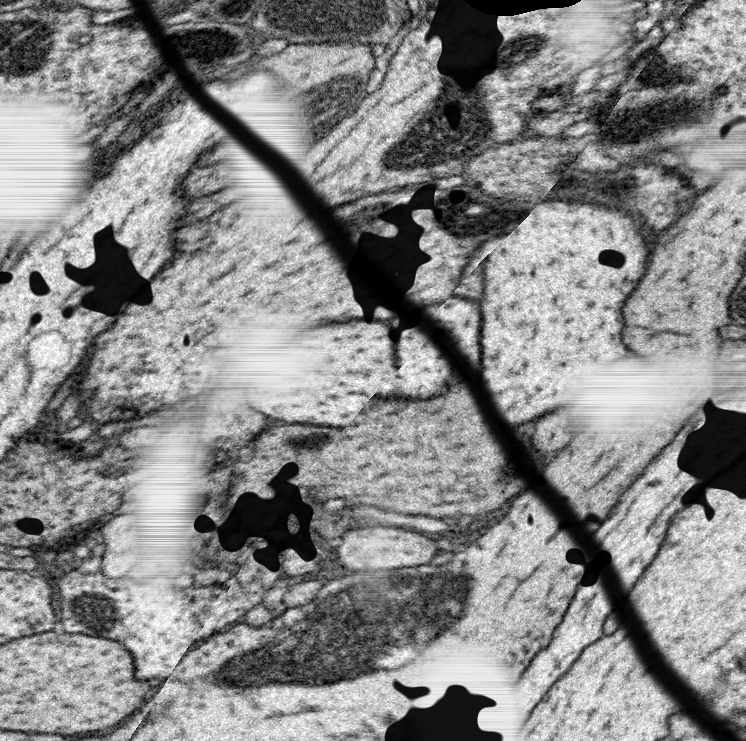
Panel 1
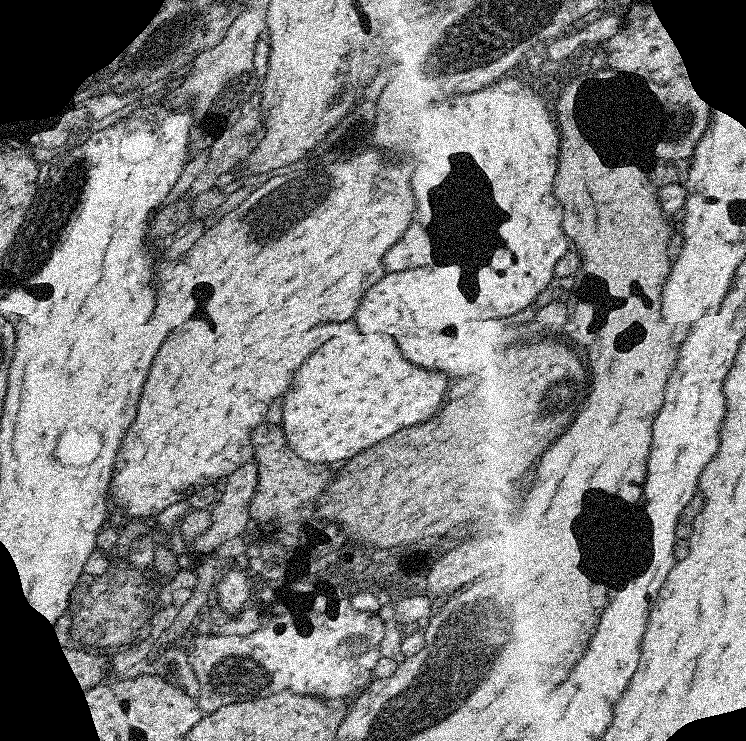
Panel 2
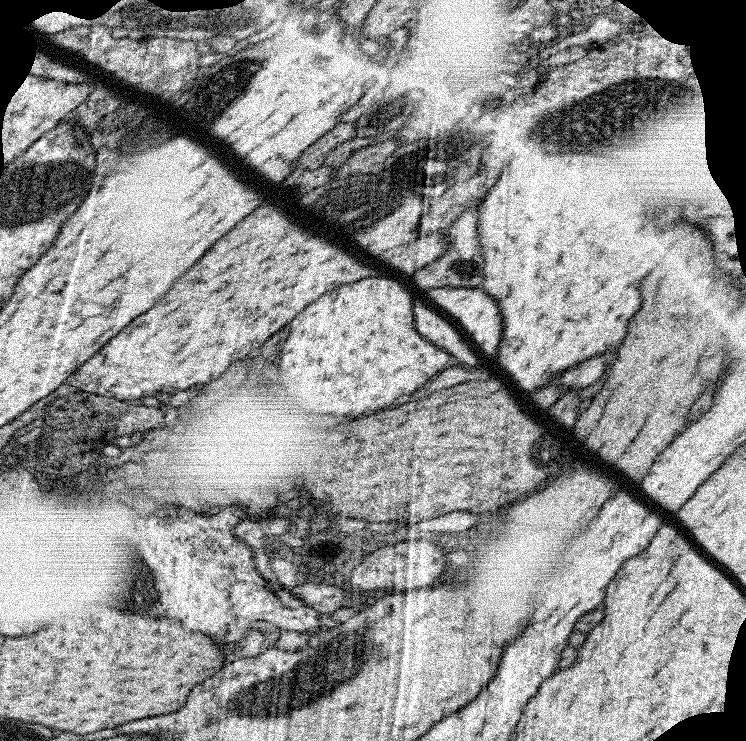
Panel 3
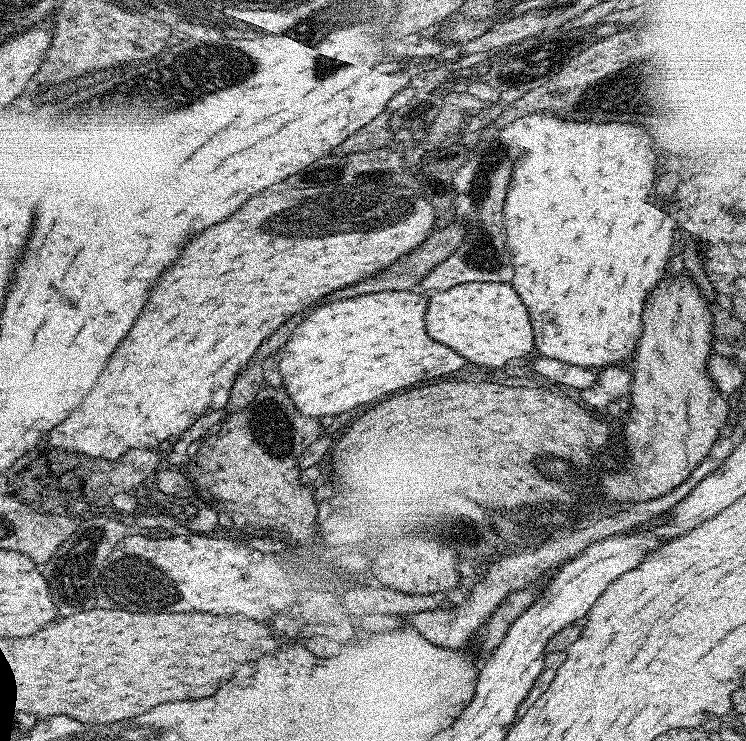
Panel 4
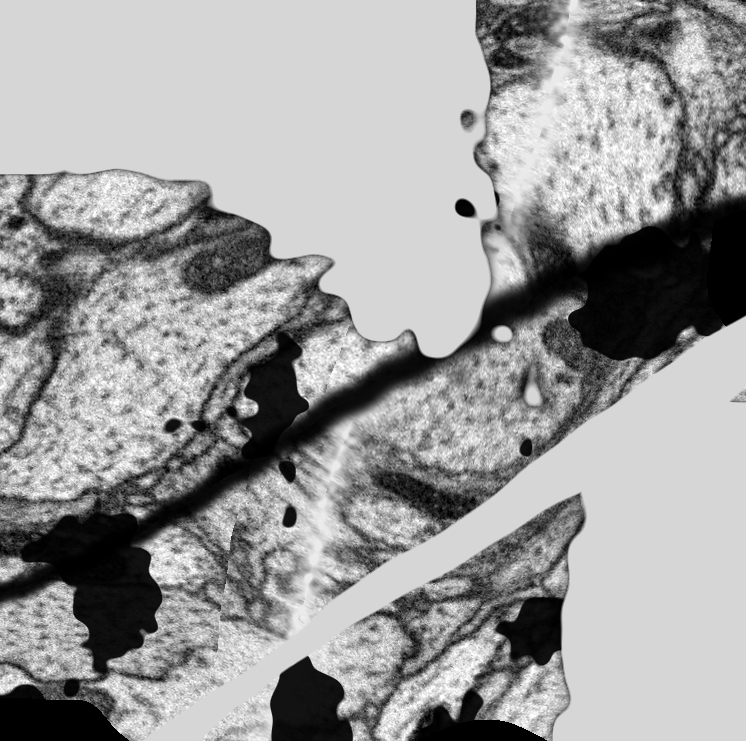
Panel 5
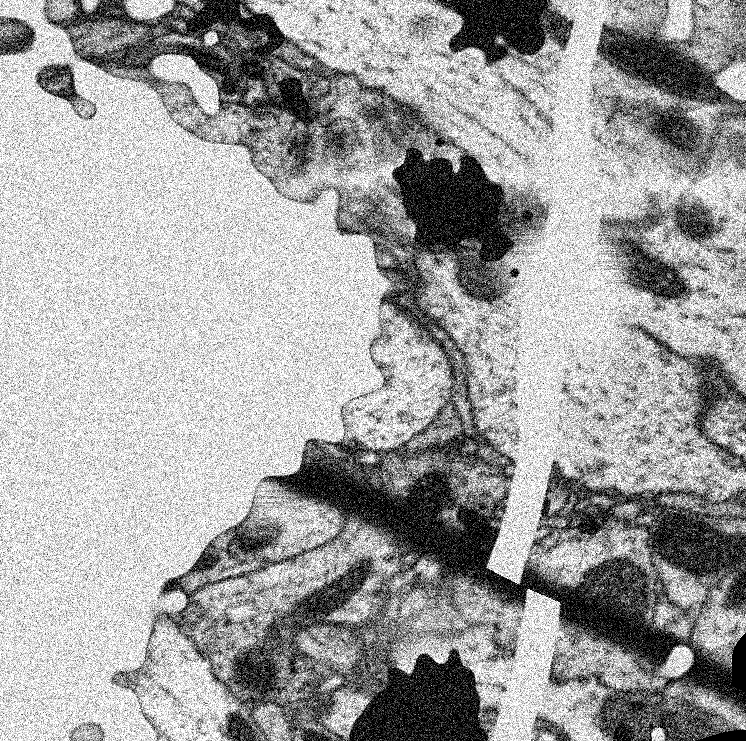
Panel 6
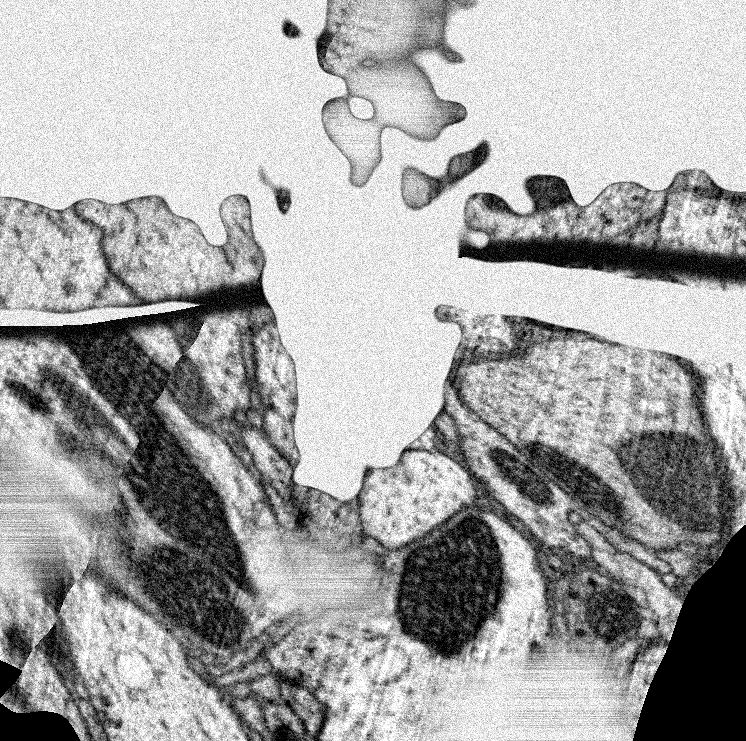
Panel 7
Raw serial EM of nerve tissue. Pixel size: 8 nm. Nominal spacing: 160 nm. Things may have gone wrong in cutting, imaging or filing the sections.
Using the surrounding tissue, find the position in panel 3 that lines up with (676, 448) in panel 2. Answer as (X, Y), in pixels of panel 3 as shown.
(613, 553)

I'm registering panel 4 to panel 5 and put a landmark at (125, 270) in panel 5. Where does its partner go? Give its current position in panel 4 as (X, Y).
(169, 252)

